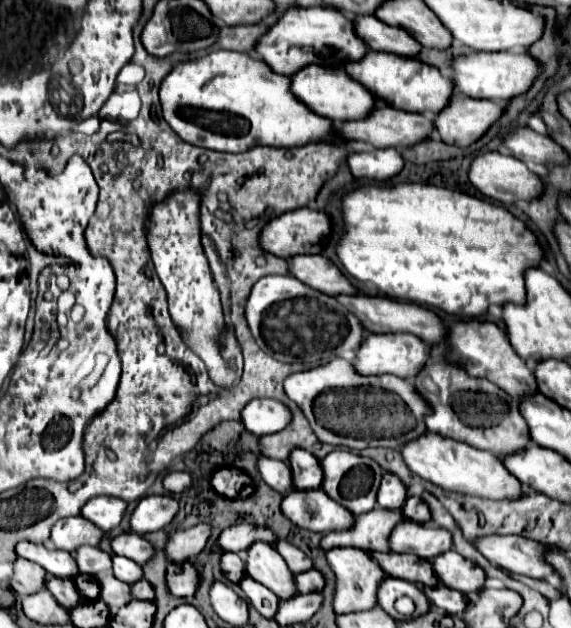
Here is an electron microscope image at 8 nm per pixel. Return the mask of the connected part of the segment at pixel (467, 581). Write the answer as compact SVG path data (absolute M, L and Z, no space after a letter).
M455 550L437 556L433 560L433 572L439 584L465 594L473 594L477 592L477 588L483 588L483 580L485 580L485 572L477 564L465 560Z

